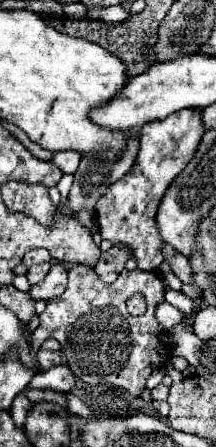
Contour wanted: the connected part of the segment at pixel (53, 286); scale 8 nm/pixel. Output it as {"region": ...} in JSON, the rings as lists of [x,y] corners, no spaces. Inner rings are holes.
{"region":[[[53,262],[47,278],[41,280],[39,284],[31,286],[29,296],[35,300],[51,300],[51,298],[57,298],[59,294],[63,294],[65,288],[67,288],[67,268],[65,268],[65,264]]]}

